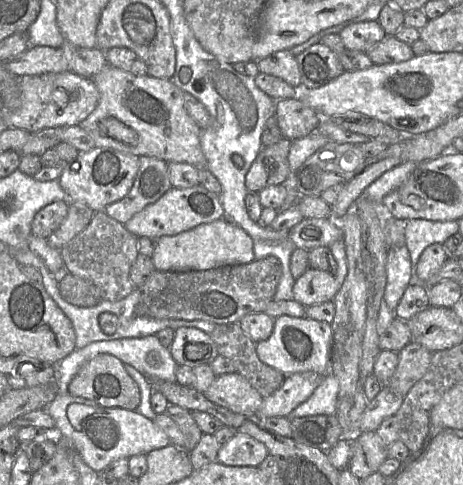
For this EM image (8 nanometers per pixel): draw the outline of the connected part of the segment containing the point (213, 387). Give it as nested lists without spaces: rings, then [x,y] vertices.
[[[237,372],[216,376],[203,394],[211,402],[243,415],[257,415],[263,402],[260,393]]]

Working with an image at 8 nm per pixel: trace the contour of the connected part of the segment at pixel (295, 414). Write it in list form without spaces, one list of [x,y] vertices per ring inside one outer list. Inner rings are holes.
[[[332,373],[325,375],[311,396],[287,417],[290,419],[315,415],[335,415],[338,408],[339,381]]]

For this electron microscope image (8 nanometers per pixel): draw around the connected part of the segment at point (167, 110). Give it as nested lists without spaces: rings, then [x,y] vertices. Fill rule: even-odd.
[[[108,65],[92,80],[99,91],[99,103],[80,126],[93,139],[95,148],[110,148],[136,156],[149,156],[167,163],[187,163],[198,170],[207,167],[201,148],[202,129],[189,116],[184,107],[184,91],[171,80],[150,75],[135,75]],[[106,119],[118,119],[139,135],[136,145],[124,143],[106,134],[103,125]]]

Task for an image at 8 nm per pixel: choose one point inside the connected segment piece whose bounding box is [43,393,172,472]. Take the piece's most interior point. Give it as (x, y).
(100, 435)

